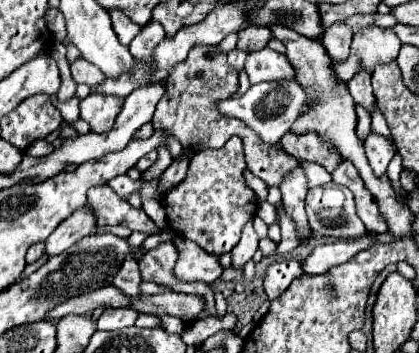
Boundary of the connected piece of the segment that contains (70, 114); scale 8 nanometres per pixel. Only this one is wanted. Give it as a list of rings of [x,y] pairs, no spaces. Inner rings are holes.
[[[57,95],[50,96],[52,104],[60,111],[63,119],[66,122],[74,122],[80,118],[80,110],[78,106],[78,98],[74,97],[68,101],[68,107],[64,107],[58,100]]]

